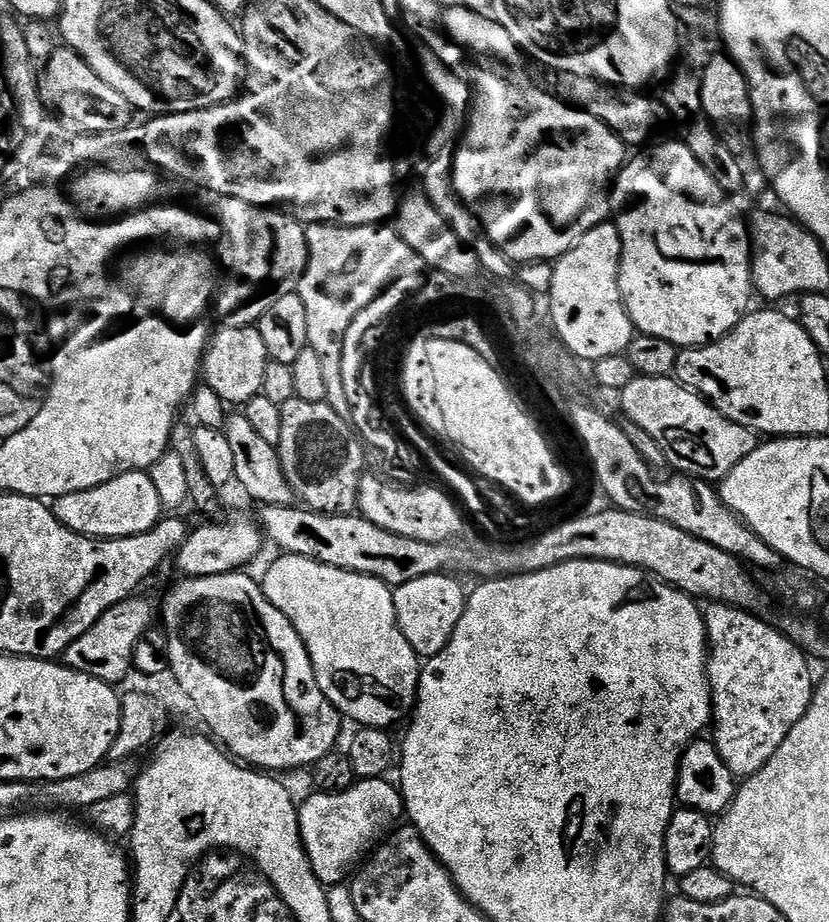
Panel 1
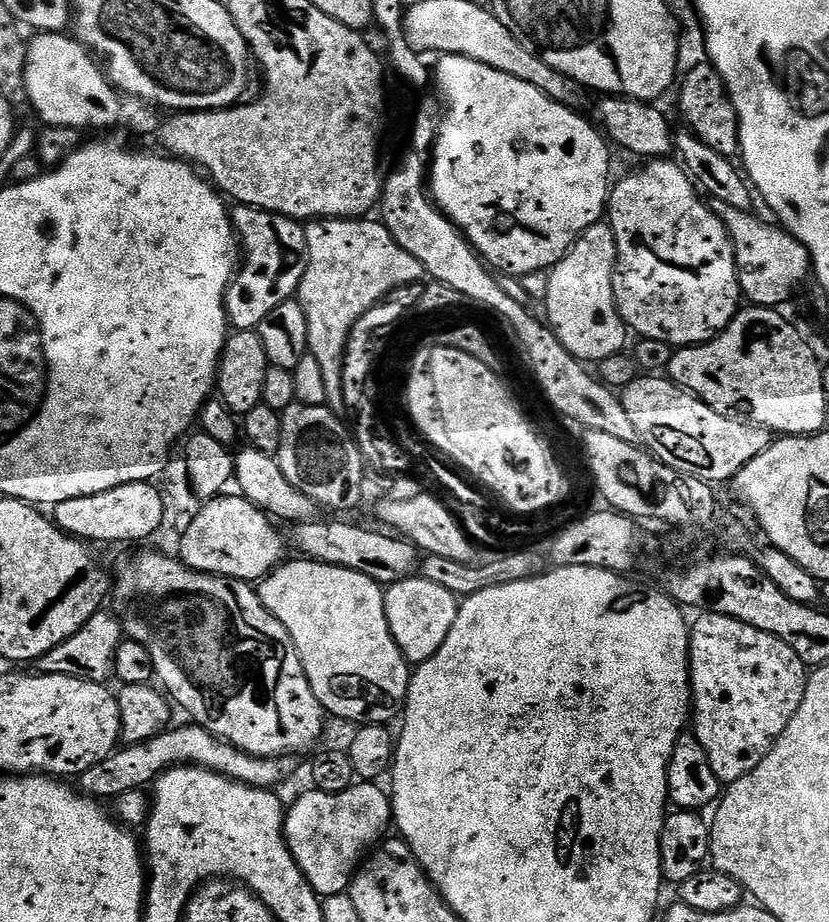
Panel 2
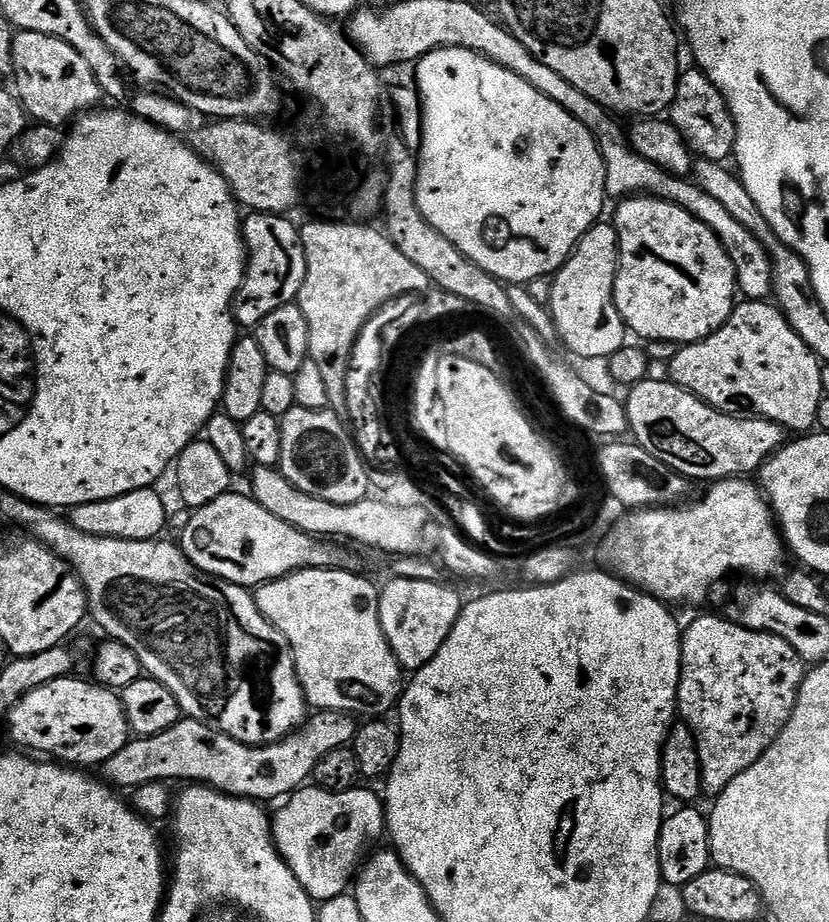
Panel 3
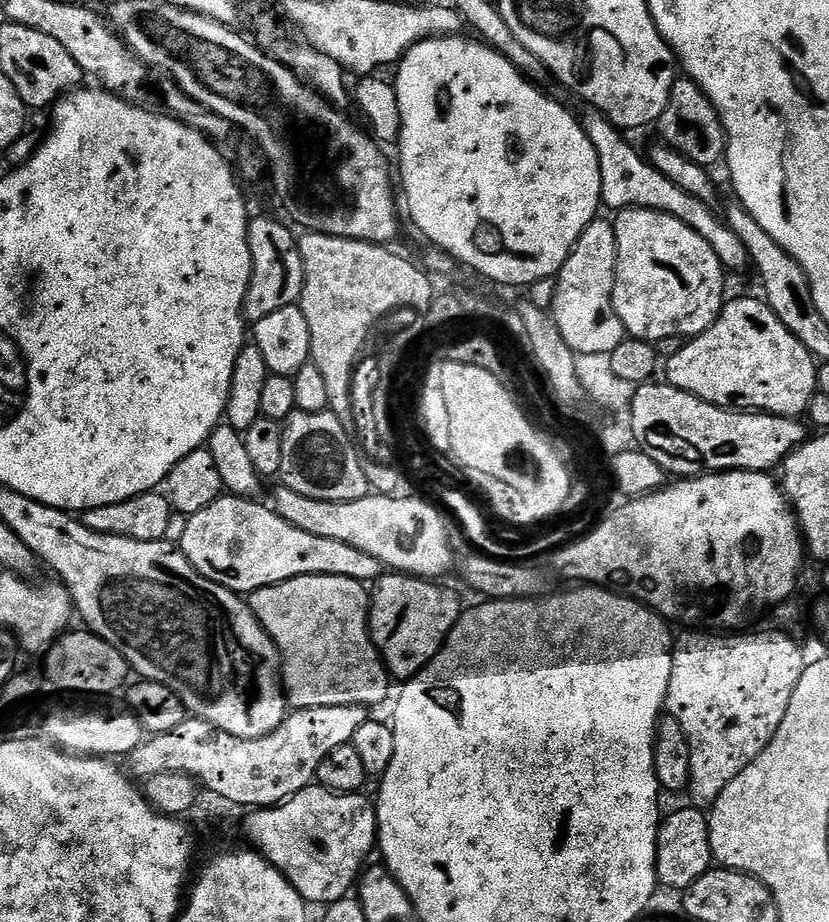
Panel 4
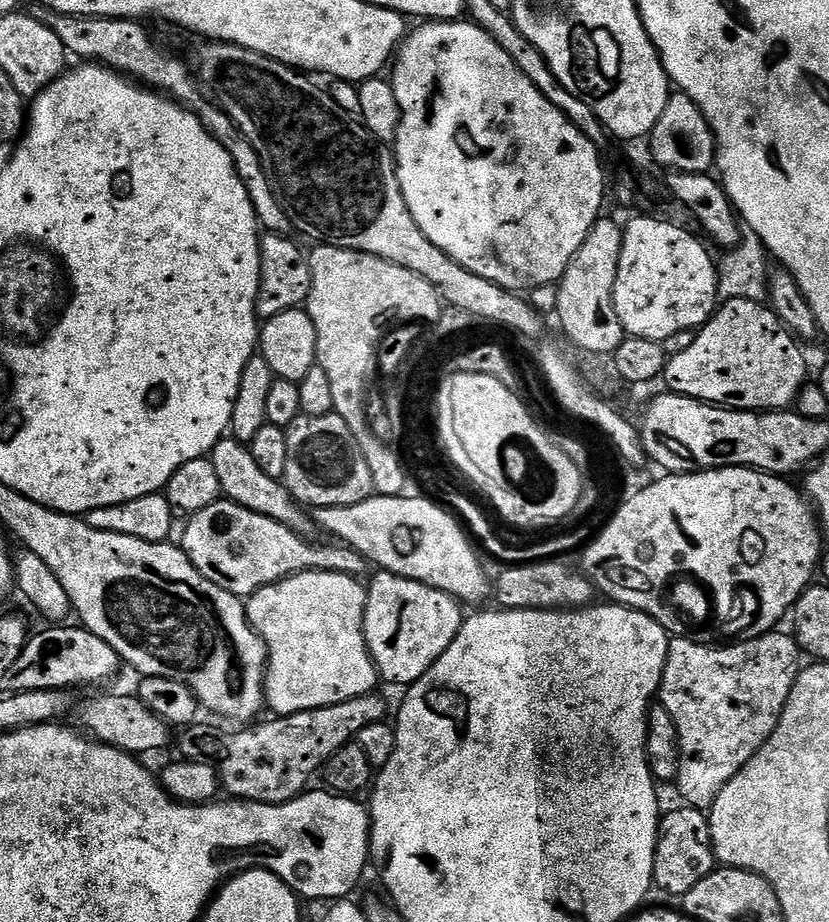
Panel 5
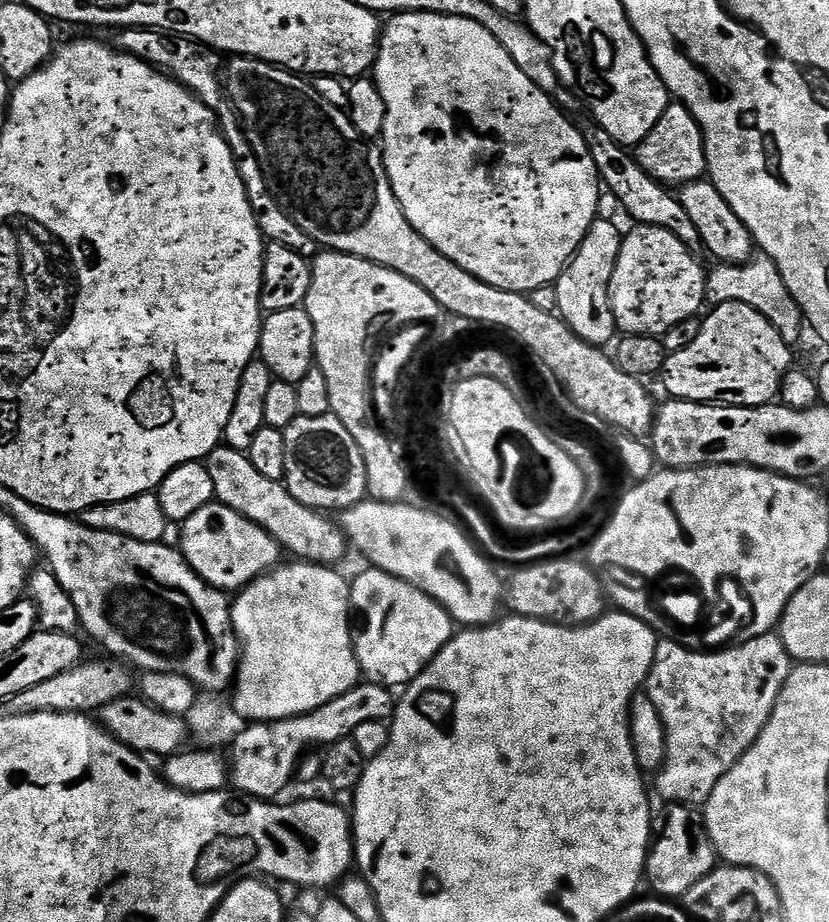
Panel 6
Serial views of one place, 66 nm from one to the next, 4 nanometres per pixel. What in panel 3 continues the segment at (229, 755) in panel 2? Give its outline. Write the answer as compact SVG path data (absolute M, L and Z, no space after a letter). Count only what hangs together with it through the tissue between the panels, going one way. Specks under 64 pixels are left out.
M327 710L317 711L315 714L309 715L308 719L304 721L301 728L296 729L292 735L288 736L284 740L279 740L273 744L262 744L259 746L253 746L250 744L243 744L238 742L234 738L230 738L225 732L219 732L217 728L211 728L209 724L203 724L197 720L191 718L181 718L174 726L170 726L170 730L162 730L162 734L157 736L141 736L139 738L129 739L129 742L125 748L118 750L118 754L114 754L114 758L107 760L102 766L102 776L105 781L113 789L116 790L135 790L146 786L146 782L173 782L172 780L188 780L184 782L191 782L196 786L207 786L209 788L215 788L217 792L224 792L227 796L240 796L244 800L255 800L257 802L265 802L264 800L276 800L281 798L287 798L292 795L293 792L305 787L312 780L312 771L318 766L318 762L322 762L322 758L326 758L326 754L330 754L330 750L338 750L339 748L351 745L355 741L356 733L358 731L357 717L347 712L329 712Z

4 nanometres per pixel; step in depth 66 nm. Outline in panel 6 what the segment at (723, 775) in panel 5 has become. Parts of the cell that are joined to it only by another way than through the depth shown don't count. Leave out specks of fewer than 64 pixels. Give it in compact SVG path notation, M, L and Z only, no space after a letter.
M776 634L756 636L754 642L746 642L746 646L738 646L734 650L715 652L714 654L695 652L673 640L661 639L657 643L654 666L648 675L646 694L650 698L650 702L654 702L658 714L662 718L662 726L666 726L666 758L664 759L663 766L660 767L660 771L655 773L654 776L656 788L665 796L665 801L689 806L703 806L706 803L714 790L714 786L718 786L718 782L738 763L742 758L742 754L746 754L746 750L750 750L752 743L762 734L766 722L770 722L770 714L782 694L782 686L786 682L788 675L792 673L793 667L794 661L791 654L788 653L786 646L781 642L779 635Z

